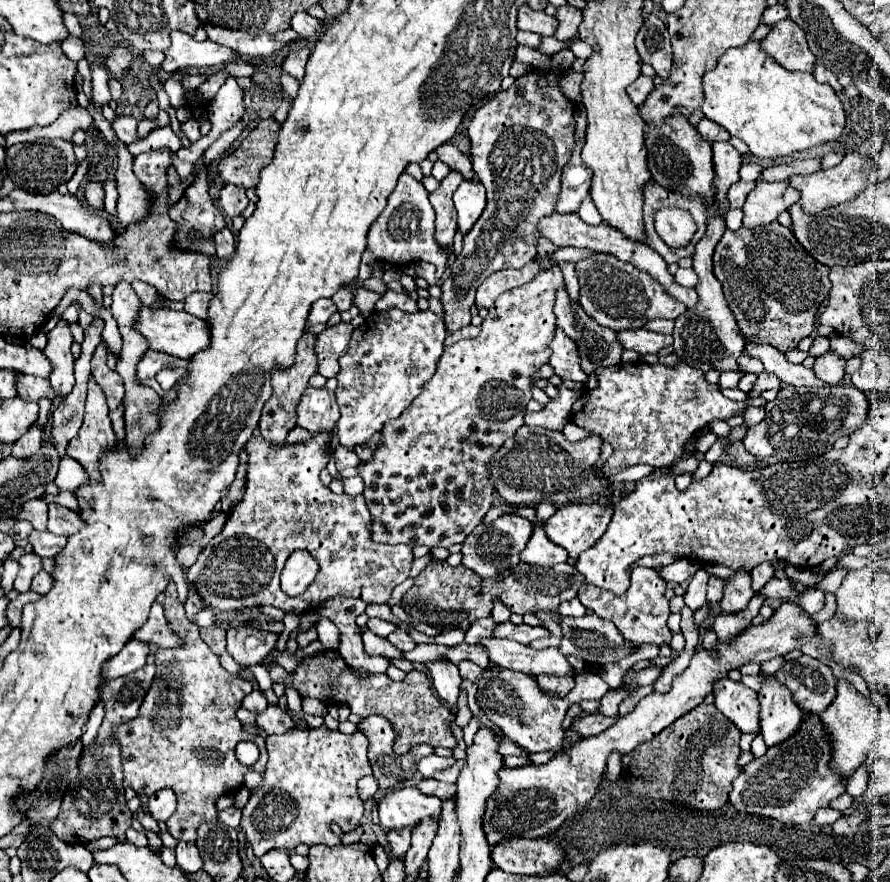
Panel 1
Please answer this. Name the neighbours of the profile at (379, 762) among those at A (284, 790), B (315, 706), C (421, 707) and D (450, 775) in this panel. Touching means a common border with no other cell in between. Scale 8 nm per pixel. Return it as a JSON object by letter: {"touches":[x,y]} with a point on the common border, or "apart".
{"A":{"touches":[367,750]},"B":"apart","C":{"touches":[410,748]},"D":"apart"}

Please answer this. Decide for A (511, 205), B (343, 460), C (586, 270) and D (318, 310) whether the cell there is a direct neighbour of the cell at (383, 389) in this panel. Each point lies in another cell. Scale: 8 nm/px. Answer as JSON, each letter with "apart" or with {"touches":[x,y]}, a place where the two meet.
{"A":{"touches":[445,325]},"B":{"touches":[344,446]},"C":"apart","D":"apart"}

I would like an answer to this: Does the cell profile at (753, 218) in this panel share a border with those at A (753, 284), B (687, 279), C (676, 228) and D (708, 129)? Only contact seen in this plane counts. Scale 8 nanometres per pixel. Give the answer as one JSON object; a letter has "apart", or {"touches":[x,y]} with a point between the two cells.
{"A":{"touches":[758,226]},"B":"apart","C":"apart","D":"apart"}

